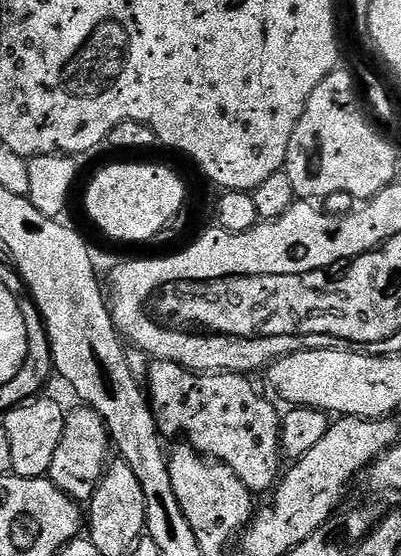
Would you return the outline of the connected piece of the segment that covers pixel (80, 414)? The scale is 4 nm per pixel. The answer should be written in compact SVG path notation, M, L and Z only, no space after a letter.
M75 407L73 411L65 414L62 441L58 441L58 450L54 453L54 461L50 461L47 478L72 499L91 500L109 462L108 451L110 452L108 430L100 414L92 407Z

